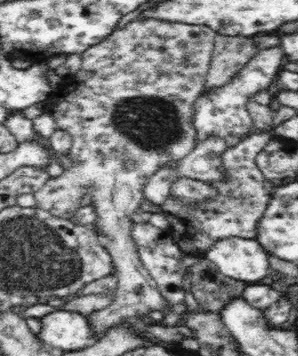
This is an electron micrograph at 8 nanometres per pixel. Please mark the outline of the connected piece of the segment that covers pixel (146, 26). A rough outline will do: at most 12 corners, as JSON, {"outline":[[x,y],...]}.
{"outline":[[135,19],[81,54],[72,137],[33,193],[118,279],[92,335],[168,312],[131,237],[147,178],[196,146],[212,28]]}

